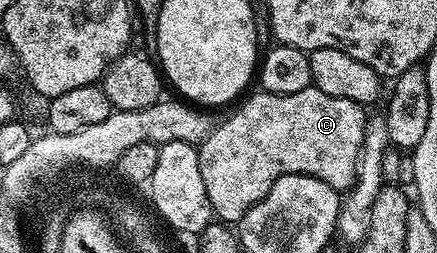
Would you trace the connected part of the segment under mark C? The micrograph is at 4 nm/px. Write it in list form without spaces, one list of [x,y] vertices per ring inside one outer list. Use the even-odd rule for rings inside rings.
[[[313,86],[296,94],[258,90],[255,96],[249,96],[233,109],[235,112],[223,124],[214,124],[209,129],[198,148],[204,190],[208,190],[208,202],[214,216],[221,223],[237,226],[244,214],[248,214],[248,210],[252,210],[252,206],[260,202],[260,198],[264,198],[268,190],[272,190],[281,176],[288,174],[320,178],[333,188],[349,189],[354,183],[358,155],[362,152],[362,141],[365,139],[365,127],[368,123],[367,109],[363,105],[348,98],[332,98],[332,94],[324,94],[324,90]]]

